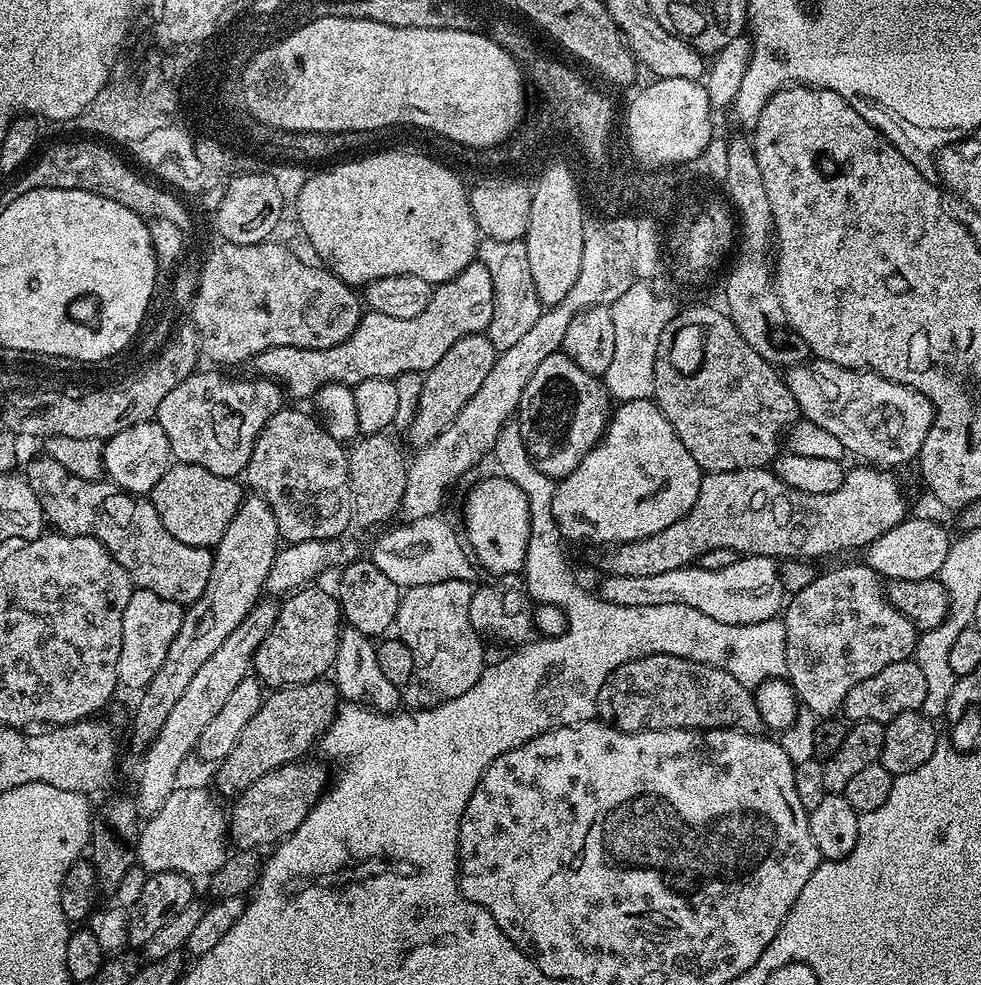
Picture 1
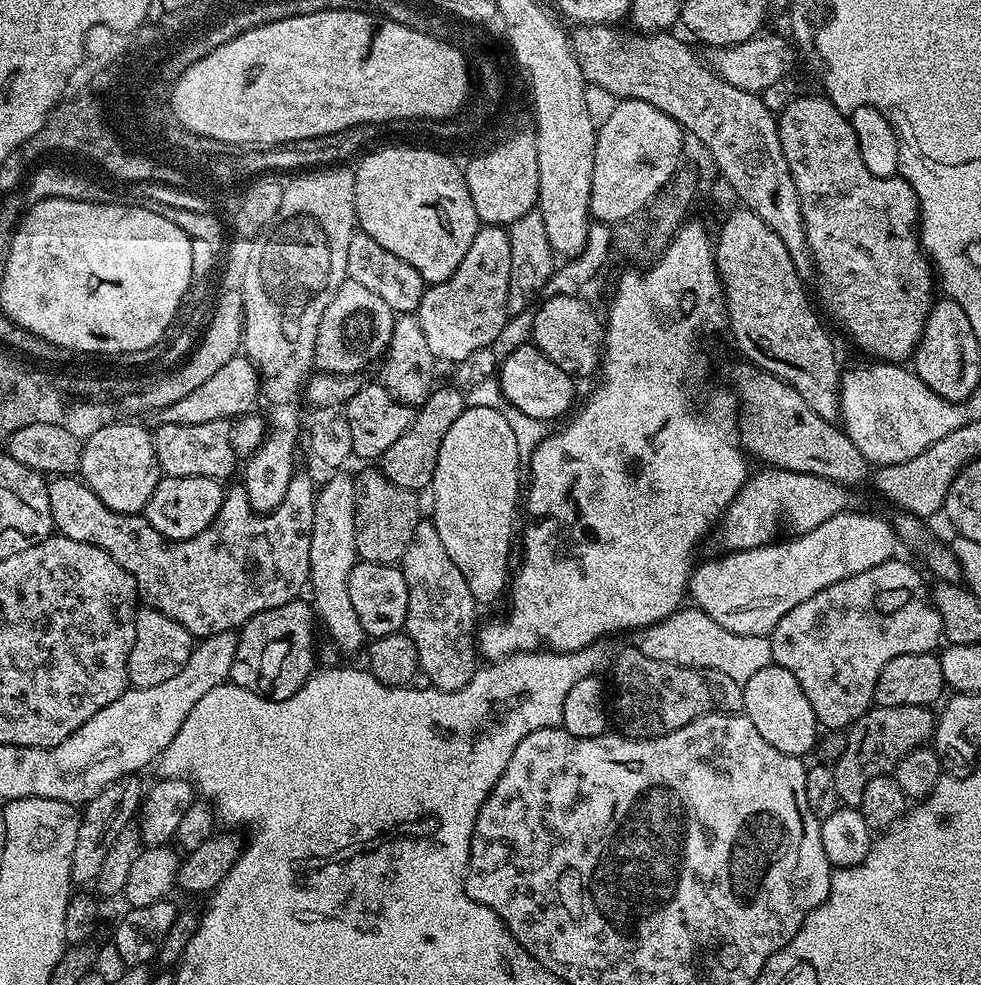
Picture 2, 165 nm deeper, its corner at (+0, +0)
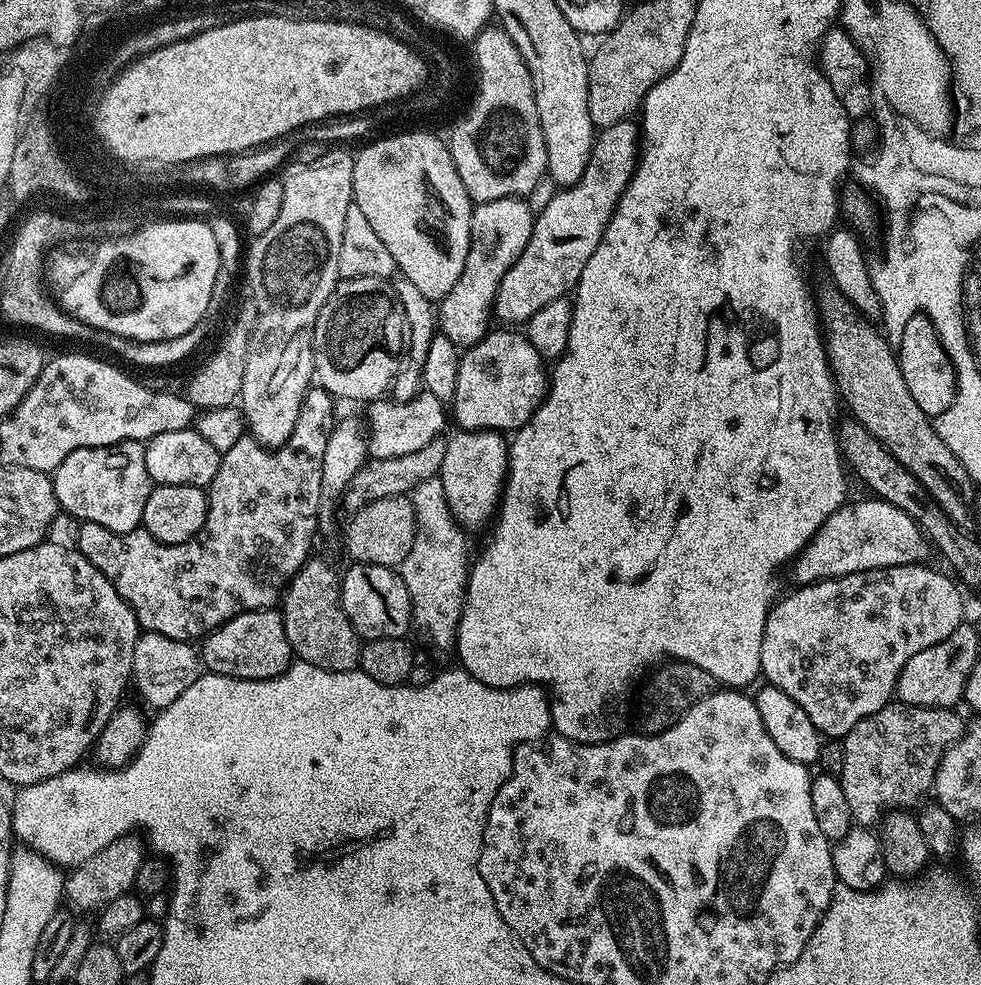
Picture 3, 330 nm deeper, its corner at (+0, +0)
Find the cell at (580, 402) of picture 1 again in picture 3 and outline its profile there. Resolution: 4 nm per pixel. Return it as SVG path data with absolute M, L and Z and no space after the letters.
M490 330L478 343L463 349L458 366L458 386L454 386L450 405L450 416L456 419L457 429L515 433L544 400L550 379L544 357L534 350L527 335L520 333L519 336L516 330L504 331L508 332Z

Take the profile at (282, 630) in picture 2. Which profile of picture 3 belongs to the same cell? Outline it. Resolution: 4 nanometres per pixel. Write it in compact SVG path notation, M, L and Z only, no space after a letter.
M272 608L230 618L199 641L198 655L208 672L239 680L269 680L286 671L294 660L280 613Z

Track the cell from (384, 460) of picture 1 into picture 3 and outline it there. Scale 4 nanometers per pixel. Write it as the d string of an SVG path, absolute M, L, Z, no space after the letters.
M408 496L394 498L378 498L378 502L370 502L347 517L348 525L344 528L344 548L348 551L349 561L357 564L377 564L395 569L410 554L410 546L414 546L416 519L414 506Z

